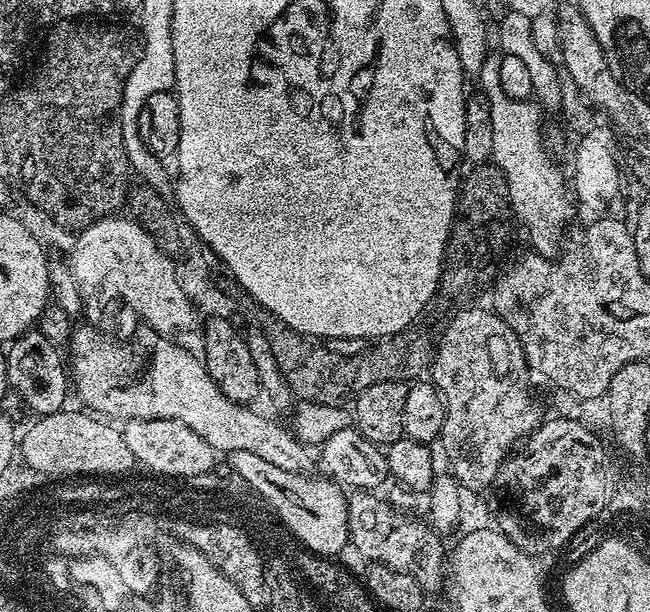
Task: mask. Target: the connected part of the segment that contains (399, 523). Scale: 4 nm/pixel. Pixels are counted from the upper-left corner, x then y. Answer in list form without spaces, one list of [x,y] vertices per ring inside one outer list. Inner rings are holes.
[[[356,490],[347,497],[348,501],[348,538],[351,547],[357,548],[368,562],[385,564],[394,571],[416,573],[416,538],[428,536],[431,523],[423,519],[411,520],[396,508],[391,508],[384,500],[371,491]]]

